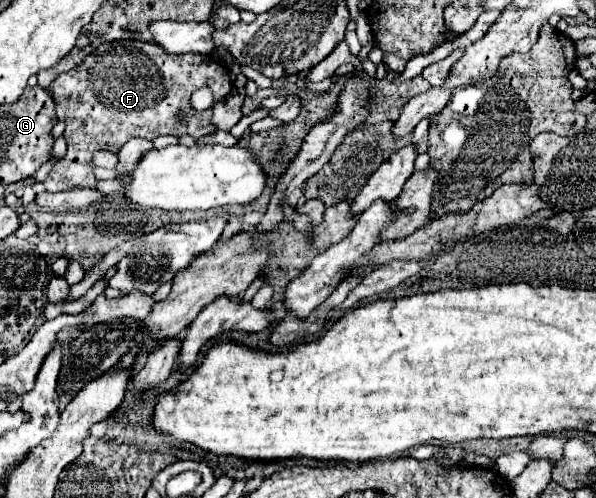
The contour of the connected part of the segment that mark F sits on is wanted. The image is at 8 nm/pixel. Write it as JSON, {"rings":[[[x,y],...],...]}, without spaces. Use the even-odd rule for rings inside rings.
{"rings":[[[113,41],[113,43],[99,45],[91,55],[85,57],[85,61],[81,65],[59,75],[51,85],[55,105],[57,105],[57,117],[59,117],[59,121],[63,121],[67,125],[65,133],[63,133],[63,137],[67,139],[67,153],[43,181],[45,189],[53,191],[53,193],[71,191],[75,187],[95,189],[97,177],[93,175],[93,169],[87,167],[87,163],[91,163],[91,159],[93,159],[93,153],[101,151],[101,149],[119,153],[119,149],[131,137],[143,137],[143,139],[153,141],[159,135],[181,137],[187,133],[187,135],[199,139],[203,135],[213,133],[215,131],[215,125],[211,123],[213,109],[199,113],[199,111],[191,109],[191,105],[189,105],[191,93],[195,89],[207,87],[207,85],[213,89],[215,103],[225,99],[233,91],[229,69],[225,65],[221,65],[217,59],[213,59],[211,55],[171,55],[165,49],[161,49],[159,45],[143,43],[143,41]],[[179,111],[183,113],[183,121],[177,119]]]}

